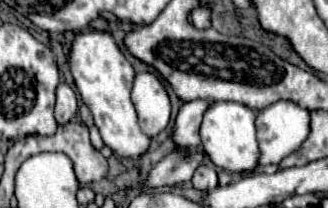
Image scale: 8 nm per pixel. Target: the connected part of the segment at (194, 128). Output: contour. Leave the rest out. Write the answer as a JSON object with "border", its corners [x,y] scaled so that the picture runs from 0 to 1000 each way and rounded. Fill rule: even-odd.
{"border":[[[585,481],[561,490],[543,558],[537,558],[537,606],[530,606],[530,683],[537,702],[555,712],[604,712],[610,702],[610,596],[622,538],[640,519],[646,490],[634,481]]]}

